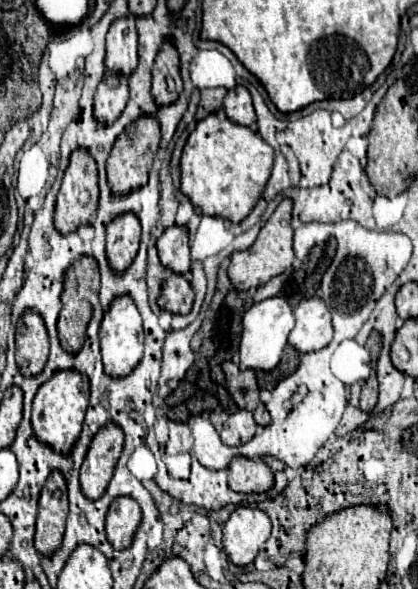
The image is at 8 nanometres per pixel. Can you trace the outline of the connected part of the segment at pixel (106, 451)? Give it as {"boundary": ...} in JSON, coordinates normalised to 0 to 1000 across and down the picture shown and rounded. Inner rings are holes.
{"boundary":[[[273,718],[239,728],[220,745],[211,772],[191,796],[191,827],[211,847],[239,847],[273,806],[273,793],[292,769],[297,735]]]}

